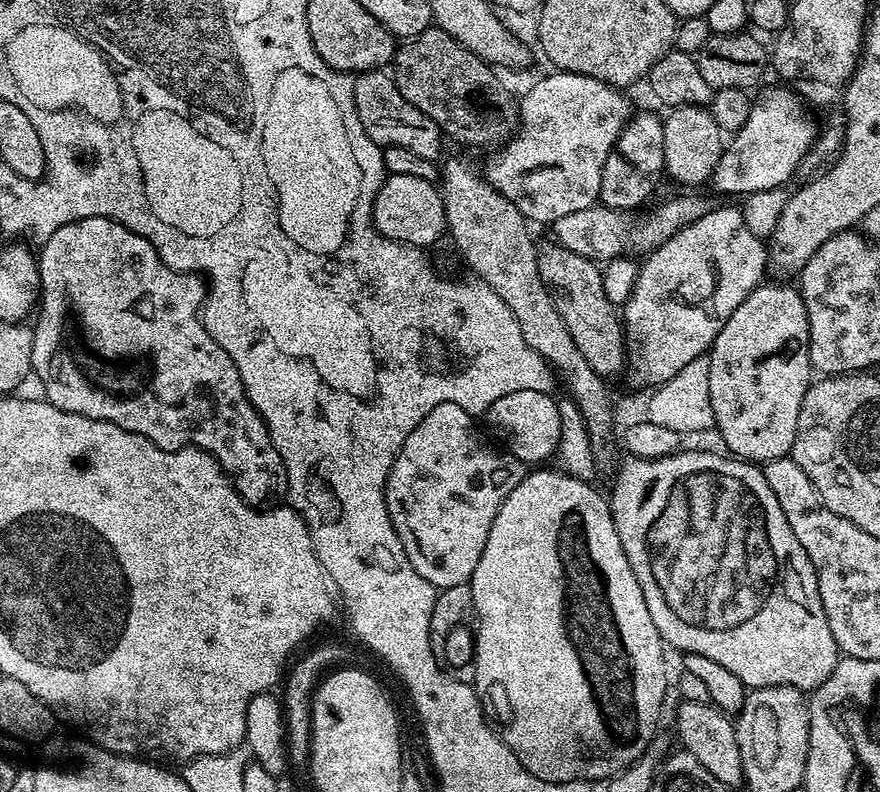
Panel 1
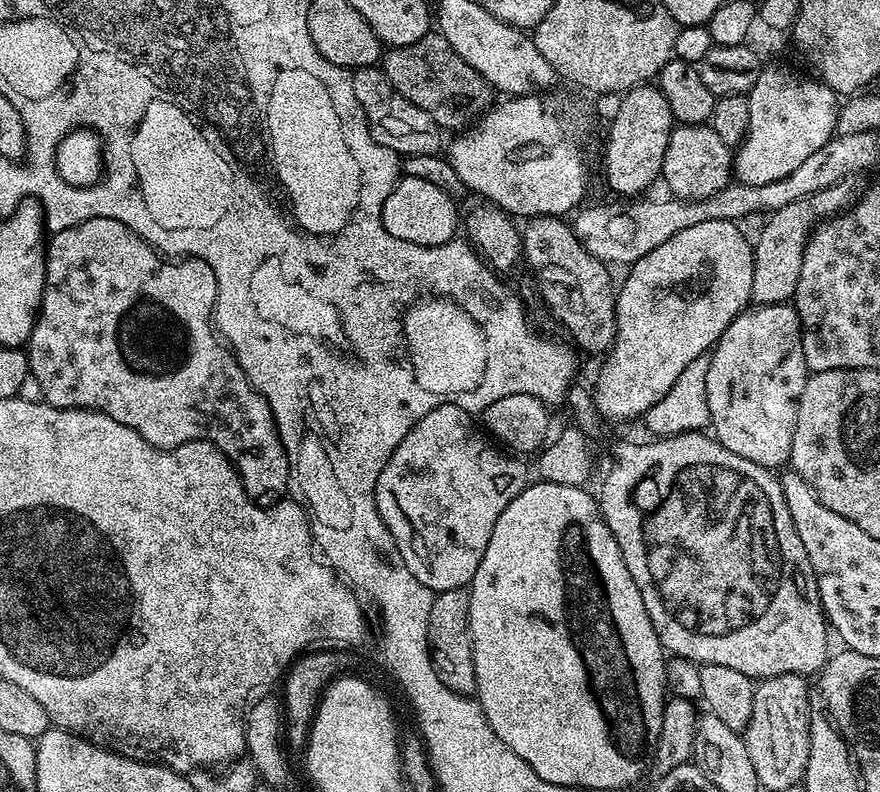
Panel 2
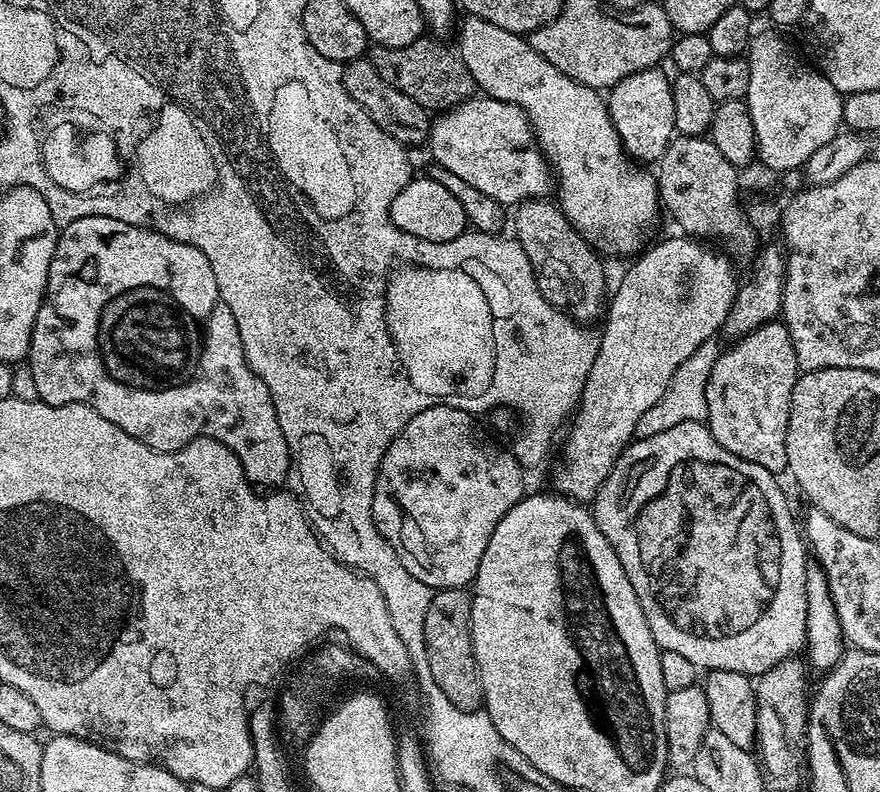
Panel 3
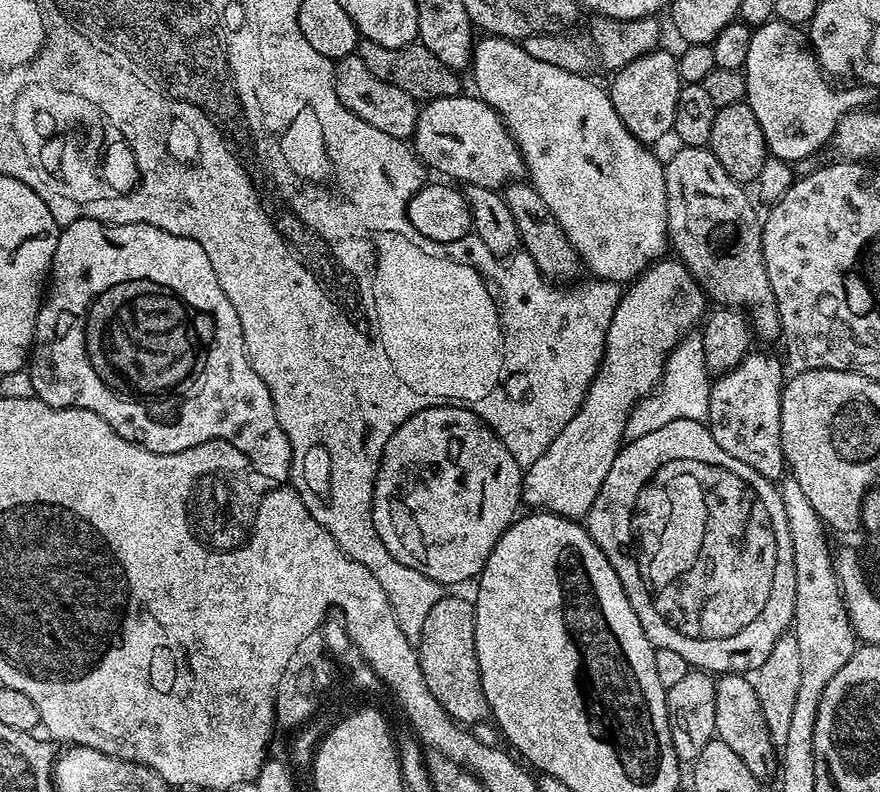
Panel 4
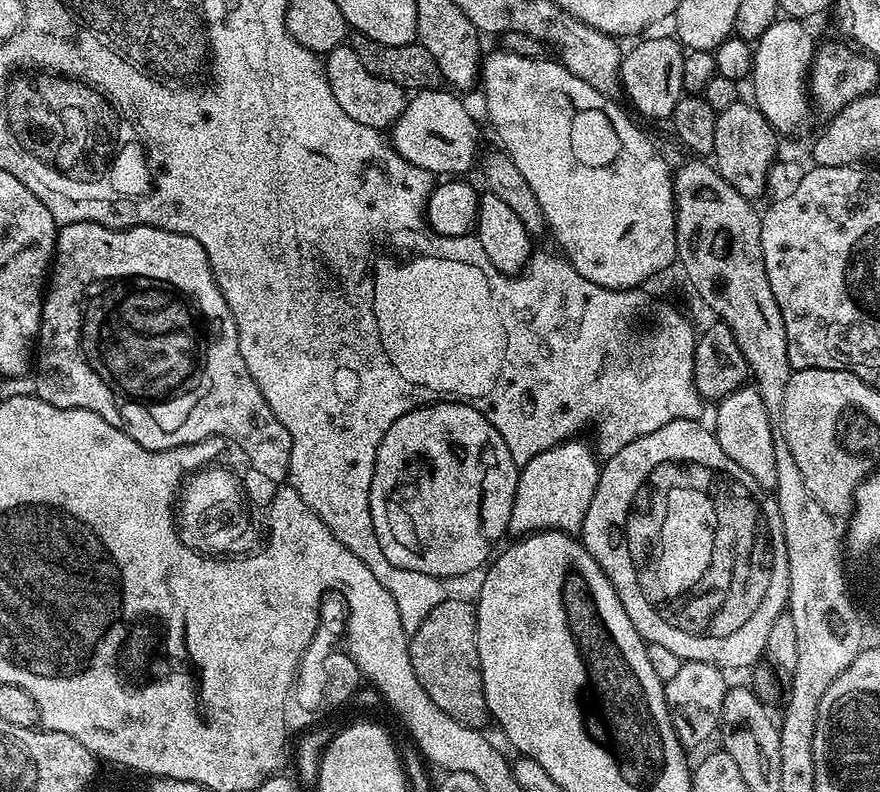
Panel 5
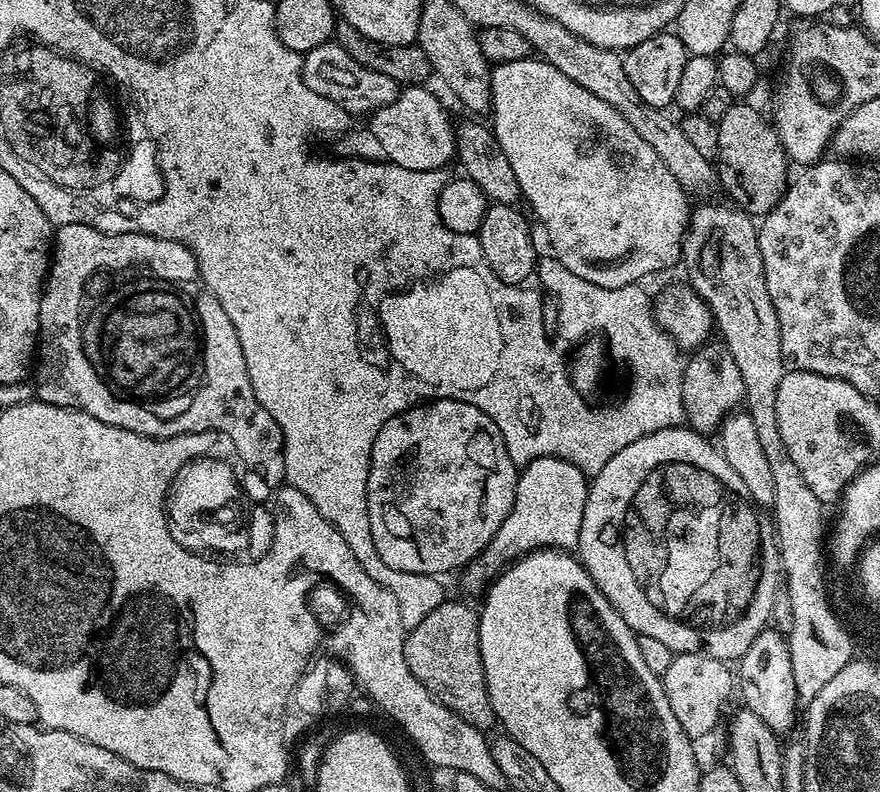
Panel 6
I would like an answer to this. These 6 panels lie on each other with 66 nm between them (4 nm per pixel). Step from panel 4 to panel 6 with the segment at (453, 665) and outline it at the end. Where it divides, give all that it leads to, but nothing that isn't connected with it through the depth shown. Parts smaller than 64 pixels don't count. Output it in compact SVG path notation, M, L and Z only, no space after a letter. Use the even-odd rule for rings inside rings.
M452 598L445 599L418 626L407 629L404 638L406 666L426 690L442 706L446 706L462 722L470 722L470 726L485 724L489 730L497 727L494 706L490 702L490 694L486 686L486 674L482 666L482 650L480 649L480 618L477 609L468 604L459 604Z

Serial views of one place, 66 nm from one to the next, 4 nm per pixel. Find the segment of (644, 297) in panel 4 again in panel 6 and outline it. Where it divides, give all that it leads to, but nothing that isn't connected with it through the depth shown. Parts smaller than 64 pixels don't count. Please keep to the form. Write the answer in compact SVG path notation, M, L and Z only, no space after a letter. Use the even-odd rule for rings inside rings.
M553 456L538 458L523 465L516 485L516 497L506 522L494 534L494 538L466 569L472 584L487 585L496 579L514 560L541 548L575 550L578 534L582 530L582 514L586 510L589 477L569 460L559 460Z

